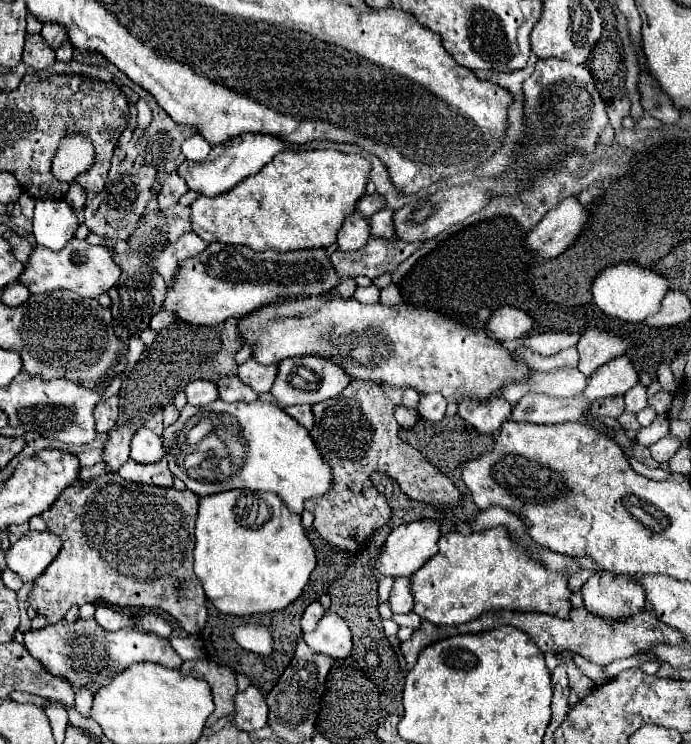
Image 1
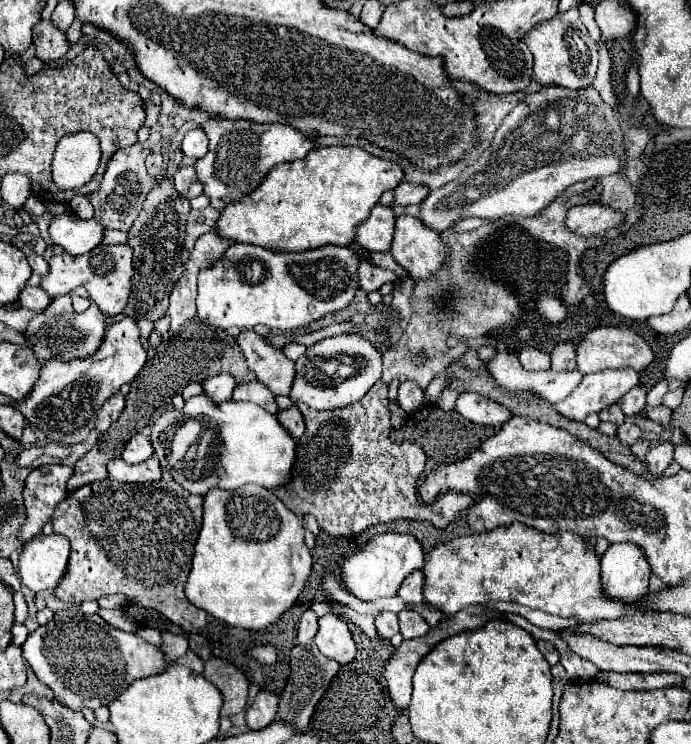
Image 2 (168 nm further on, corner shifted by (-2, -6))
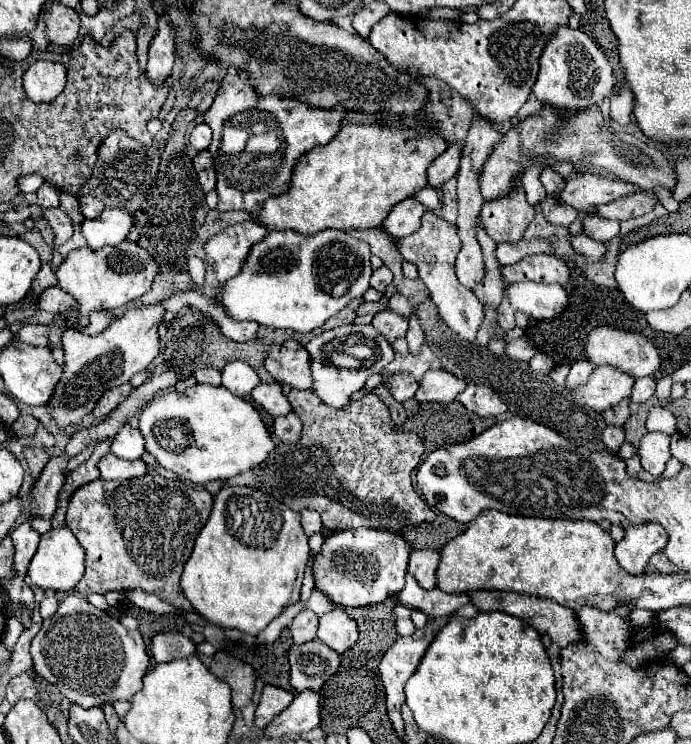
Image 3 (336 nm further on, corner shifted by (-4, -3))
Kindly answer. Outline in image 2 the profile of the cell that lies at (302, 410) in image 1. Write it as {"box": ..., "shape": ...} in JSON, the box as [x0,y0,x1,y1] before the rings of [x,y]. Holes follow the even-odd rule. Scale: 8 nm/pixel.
{"box":[278,405,306,439],"shape":[[[292,405],[292,407],[286,409],[286,411],[280,411],[280,413],[278,413],[278,421],[282,423],[282,427],[284,427],[294,439],[300,439],[300,437],[304,435],[304,431],[306,431],[304,417],[302,417],[302,413],[298,411],[296,405]]]}

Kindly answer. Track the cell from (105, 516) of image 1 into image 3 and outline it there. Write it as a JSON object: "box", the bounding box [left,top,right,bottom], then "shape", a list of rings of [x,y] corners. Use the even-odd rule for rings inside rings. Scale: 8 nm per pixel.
{"box":[66,476,212,610],"shape":[[[140,476],[132,480],[94,480],[78,488],[70,500],[66,512],[66,524],[86,550],[86,574],[78,582],[76,592],[90,596],[94,592],[104,594],[108,590],[134,590],[154,592],[168,604],[192,610],[180,588],[180,574],[184,560],[190,558],[194,540],[204,528],[212,510],[212,496],[204,488],[194,488],[178,480],[164,480],[162,476]]]}

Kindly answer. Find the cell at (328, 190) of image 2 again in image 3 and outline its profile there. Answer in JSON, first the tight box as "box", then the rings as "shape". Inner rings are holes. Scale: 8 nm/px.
{"box":[254,124,448,234],"shape":[[[346,124],[326,146],[316,146],[304,154],[284,196],[274,196],[264,202],[264,208],[254,216],[266,228],[274,230],[296,230],[300,234],[316,234],[326,228],[352,230],[352,228],[378,228],[394,208],[394,204],[414,196],[414,192],[428,186],[428,166],[448,148],[446,140],[434,134],[422,136],[416,130],[392,128],[384,124]]]}

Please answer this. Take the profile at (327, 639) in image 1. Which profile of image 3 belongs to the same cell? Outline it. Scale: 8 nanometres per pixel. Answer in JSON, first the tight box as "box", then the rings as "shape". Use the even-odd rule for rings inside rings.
{"box":[318,608,358,654],"shape":[[[334,608],[320,616],[318,638],[324,644],[332,646],[332,650],[342,654],[356,644],[358,628],[356,628],[356,622],[342,608]]]}

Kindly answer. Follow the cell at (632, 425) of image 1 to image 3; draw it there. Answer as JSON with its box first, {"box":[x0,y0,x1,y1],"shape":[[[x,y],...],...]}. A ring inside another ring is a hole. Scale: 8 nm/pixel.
{"box":[602,426,624,452],"shape":[[[606,426],[602,430],[602,442],[610,452],[618,452],[618,448],[624,444],[624,430],[616,426]]]}

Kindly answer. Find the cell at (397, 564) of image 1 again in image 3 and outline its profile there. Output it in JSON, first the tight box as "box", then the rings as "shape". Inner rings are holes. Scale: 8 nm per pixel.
{"box":[314,528,408,608],"shape":[[[368,528],[340,530],[324,540],[320,554],[314,554],[314,588],[336,606],[362,608],[378,604],[404,588],[408,558],[408,542],[394,532]]]}

